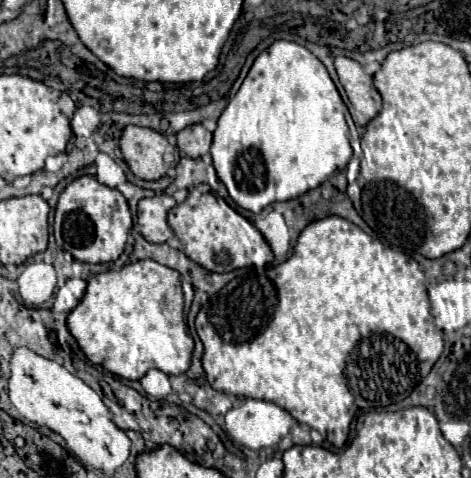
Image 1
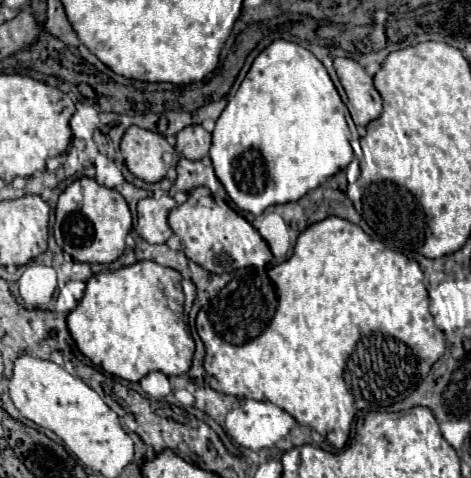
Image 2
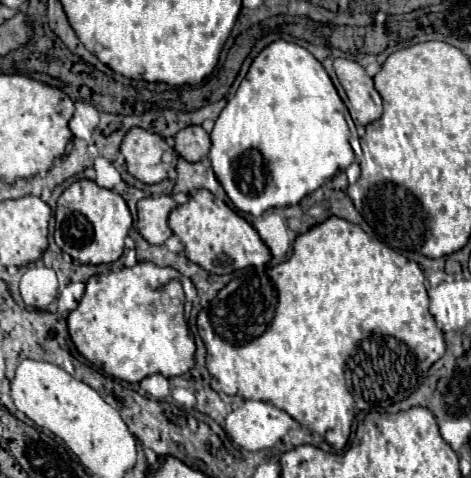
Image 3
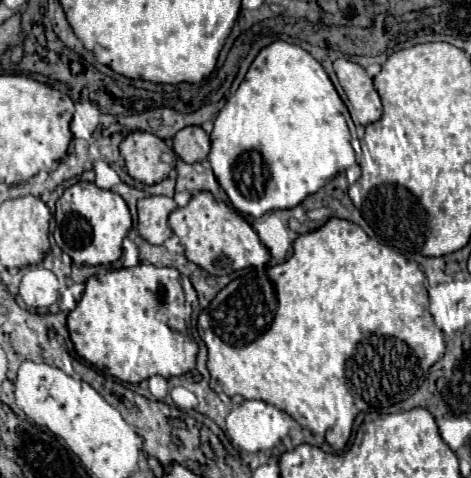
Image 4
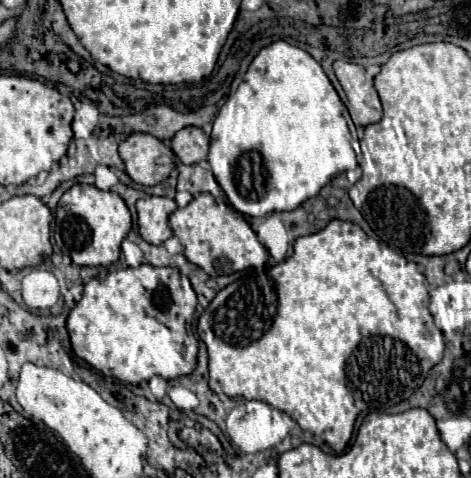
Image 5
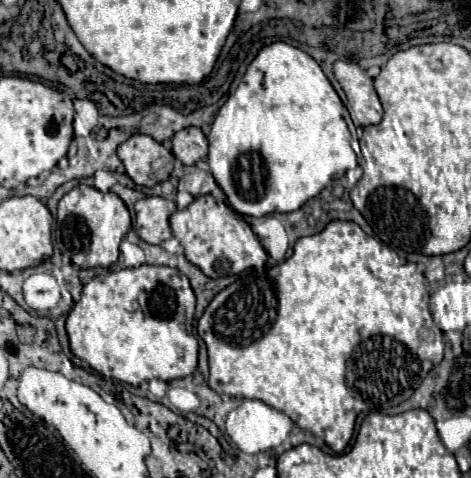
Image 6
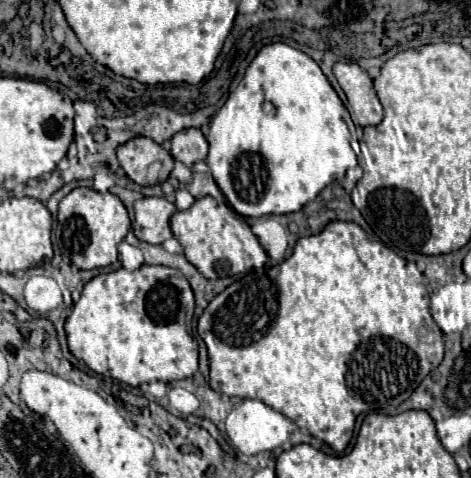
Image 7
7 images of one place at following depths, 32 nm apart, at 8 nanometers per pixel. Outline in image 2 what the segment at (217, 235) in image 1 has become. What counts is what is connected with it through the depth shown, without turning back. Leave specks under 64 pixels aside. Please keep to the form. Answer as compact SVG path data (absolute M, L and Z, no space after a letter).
M194 188L188 194L188 200L170 212L168 224L182 240L184 254L212 274L234 272L246 266L262 268L272 260L272 252L258 230L238 216L226 202L218 204L208 188Z

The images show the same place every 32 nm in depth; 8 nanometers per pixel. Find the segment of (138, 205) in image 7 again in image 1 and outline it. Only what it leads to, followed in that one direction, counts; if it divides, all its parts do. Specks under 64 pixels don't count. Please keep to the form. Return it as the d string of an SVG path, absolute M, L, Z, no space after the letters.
M156 194L152 198L142 198L138 202L138 224L136 232L142 234L152 244L162 244L174 236L166 222L168 210L176 206L176 200L168 194Z

